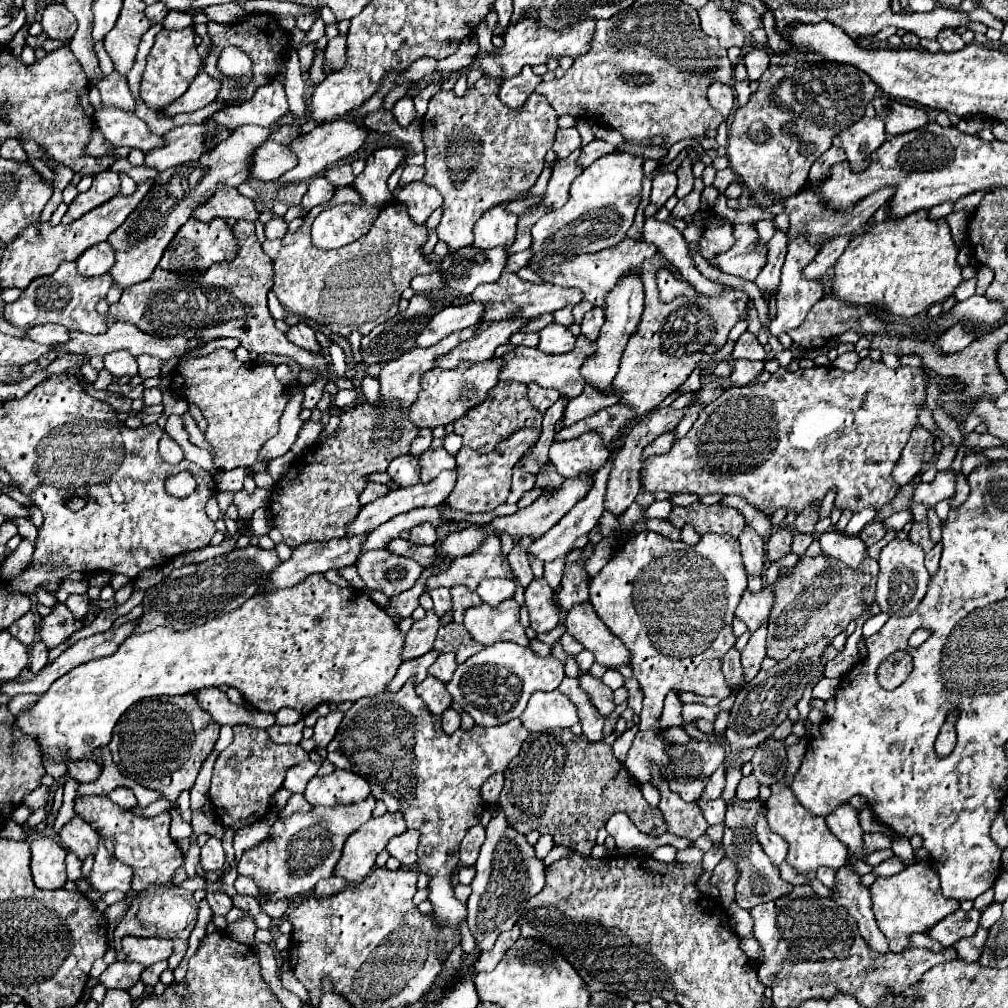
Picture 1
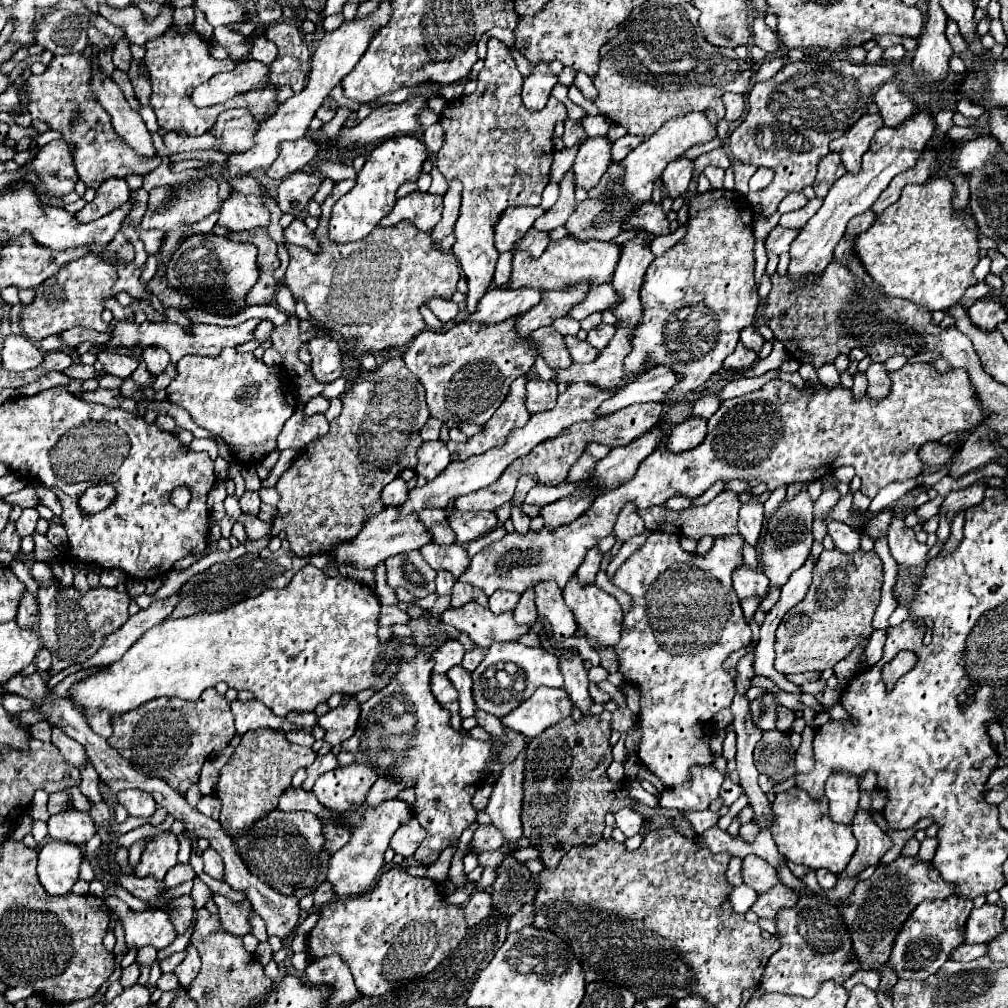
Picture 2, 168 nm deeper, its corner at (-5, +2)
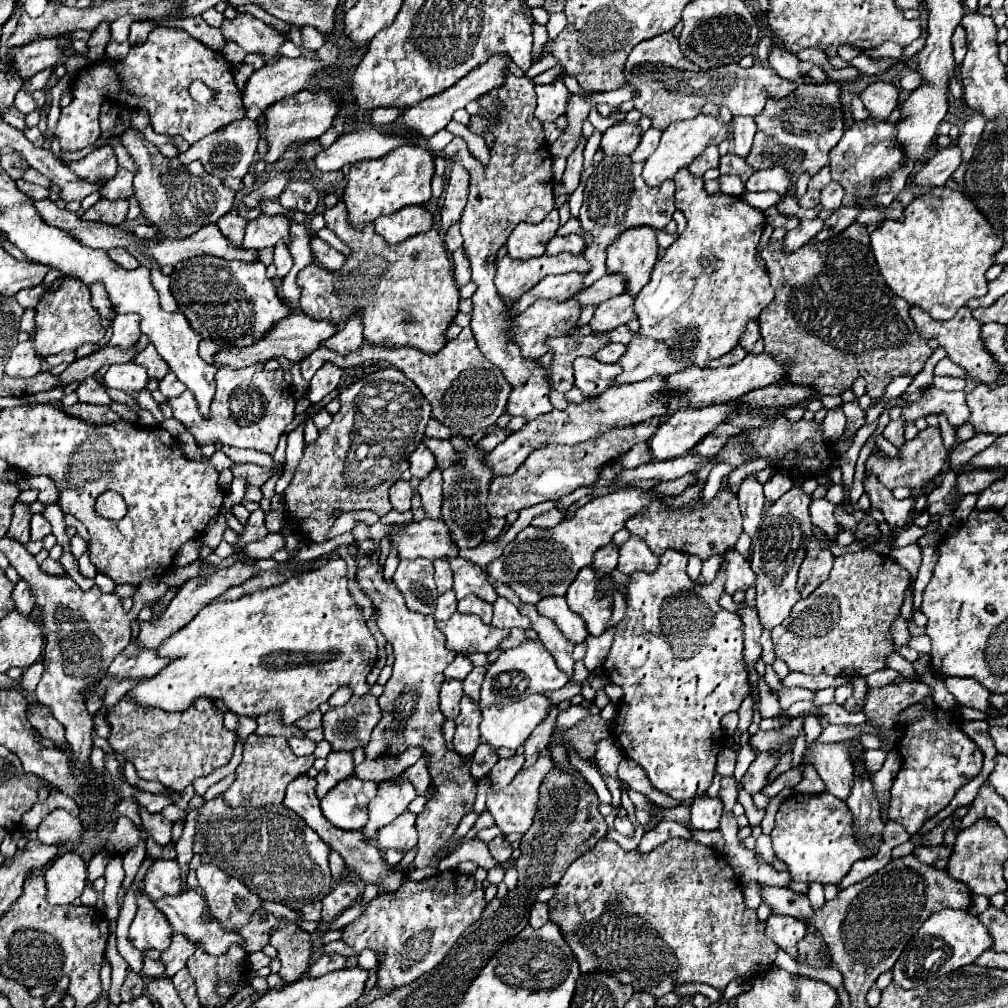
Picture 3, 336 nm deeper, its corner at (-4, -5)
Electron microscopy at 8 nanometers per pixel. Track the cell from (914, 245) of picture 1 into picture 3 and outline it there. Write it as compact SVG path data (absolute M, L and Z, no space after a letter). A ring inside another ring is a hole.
M946 187L914 199L906 207L904 221L884 221L870 239L888 287L934 319L950 319L968 299L988 293L986 271L1004 245L982 211L964 193Z

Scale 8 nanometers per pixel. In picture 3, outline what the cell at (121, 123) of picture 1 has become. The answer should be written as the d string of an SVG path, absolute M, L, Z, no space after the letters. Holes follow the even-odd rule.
M236 119L232 123L228 123L226 127L222 127L220 131L210 133L208 137L200 139L198 143L190 145L190 149L186 153L178 155L178 161L182 163L192 163L192 161L202 161L206 173L226 179L226 177L244 177L250 171L250 165L254 163L254 155L256 155L256 145L258 145L260 133L258 133L258 123L250 121L250 119Z

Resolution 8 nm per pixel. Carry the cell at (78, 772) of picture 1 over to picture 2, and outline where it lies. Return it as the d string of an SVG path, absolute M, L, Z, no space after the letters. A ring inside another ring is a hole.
M53 728L53 736L51 742L59 748L59 752L63 754L65 762L69 762L75 768L83 768L87 766L87 754L83 750L83 746L79 742L75 742L73 738L69 738L65 732L61 732L59 728Z

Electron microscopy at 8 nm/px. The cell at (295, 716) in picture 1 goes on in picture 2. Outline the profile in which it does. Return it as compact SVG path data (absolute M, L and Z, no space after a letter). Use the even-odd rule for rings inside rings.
M289 712L285 718L293 722L295 726L315 726L317 724L315 712Z

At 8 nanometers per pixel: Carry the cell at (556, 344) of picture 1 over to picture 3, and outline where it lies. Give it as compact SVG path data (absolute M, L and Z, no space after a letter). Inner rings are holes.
M578 357L574 361L576 387L582 391L586 399L594 399L602 395L608 387L614 385L620 373L622 373L620 365L606 365L596 361L594 357Z

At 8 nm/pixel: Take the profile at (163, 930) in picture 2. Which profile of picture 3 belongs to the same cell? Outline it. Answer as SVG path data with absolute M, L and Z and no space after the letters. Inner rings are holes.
M140 891L136 893L136 905L138 911L128 933L130 943L140 951L146 949L164 951L170 945L170 937L172 937L172 929L164 913Z

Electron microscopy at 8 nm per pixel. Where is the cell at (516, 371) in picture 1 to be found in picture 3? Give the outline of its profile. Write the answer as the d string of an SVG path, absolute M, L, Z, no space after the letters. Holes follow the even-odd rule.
M636 335L626 349L626 355L618 361L622 365L622 377L618 377L616 385L620 383L636 383L656 375L672 375L686 367L686 361L672 359L670 349L656 339L648 339Z

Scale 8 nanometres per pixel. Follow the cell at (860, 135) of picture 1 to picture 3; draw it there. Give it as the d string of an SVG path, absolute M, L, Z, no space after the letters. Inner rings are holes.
M868 117L848 127L842 139L838 141L838 145L832 149L830 175L832 175L832 181L840 183L848 193L854 193L860 197L872 197L874 183L884 177L890 177L904 163L906 163L906 155L904 151L900 151L900 145L896 139L896 127L886 121L876 121L874 117Z

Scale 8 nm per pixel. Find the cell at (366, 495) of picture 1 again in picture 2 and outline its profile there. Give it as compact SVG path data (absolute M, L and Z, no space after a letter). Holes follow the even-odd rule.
M401 476L389 482L381 492L381 500L385 506L399 506L405 502L405 498L407 498L407 486Z

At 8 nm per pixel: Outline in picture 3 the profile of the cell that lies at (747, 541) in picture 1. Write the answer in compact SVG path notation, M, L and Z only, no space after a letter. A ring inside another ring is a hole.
M756 471L746 475L740 491L738 491L738 503L740 503L740 511L742 511L742 519L744 519L744 531L748 535L754 535L756 529L760 527L762 521L762 511L764 511L764 493L762 493L762 485L756 479Z

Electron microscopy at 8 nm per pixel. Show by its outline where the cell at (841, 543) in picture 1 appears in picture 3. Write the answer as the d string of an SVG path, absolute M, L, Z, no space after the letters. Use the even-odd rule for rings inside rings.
M812 497L812 501L810 501L810 519L812 519L814 527L822 529L830 537L836 537L838 523L834 519L834 503L830 503L826 497L820 497L820 499Z

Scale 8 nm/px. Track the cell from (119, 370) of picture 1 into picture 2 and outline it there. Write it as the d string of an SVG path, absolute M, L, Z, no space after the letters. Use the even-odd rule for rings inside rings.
M101 352L97 356L97 360L103 364L105 372L113 374L113 376L119 376L119 378L125 378L125 376L131 376L131 372L137 368L137 362L125 354L115 354L115 352Z

